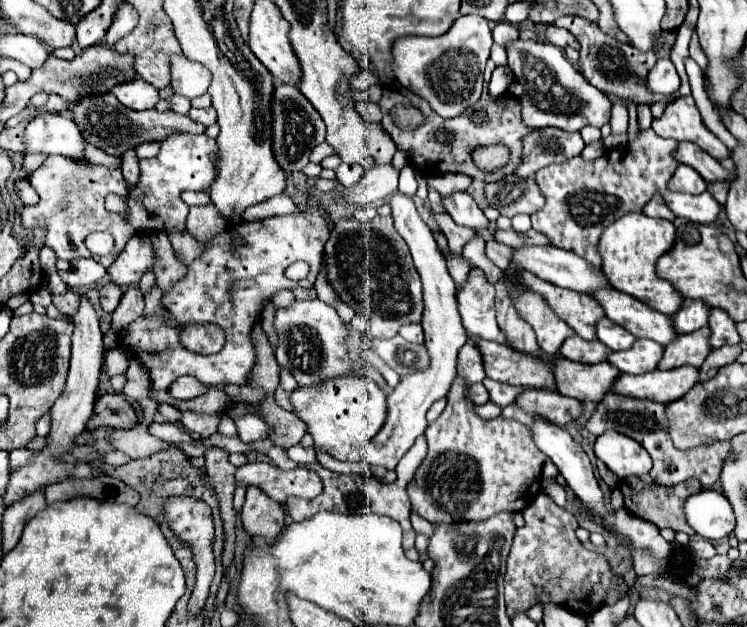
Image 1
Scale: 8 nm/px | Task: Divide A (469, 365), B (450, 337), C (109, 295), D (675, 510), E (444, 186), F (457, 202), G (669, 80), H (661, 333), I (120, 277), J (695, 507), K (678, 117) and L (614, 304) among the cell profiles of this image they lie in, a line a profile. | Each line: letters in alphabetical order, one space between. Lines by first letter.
A
B
C
D
E
F
G
H L
I
J
K

